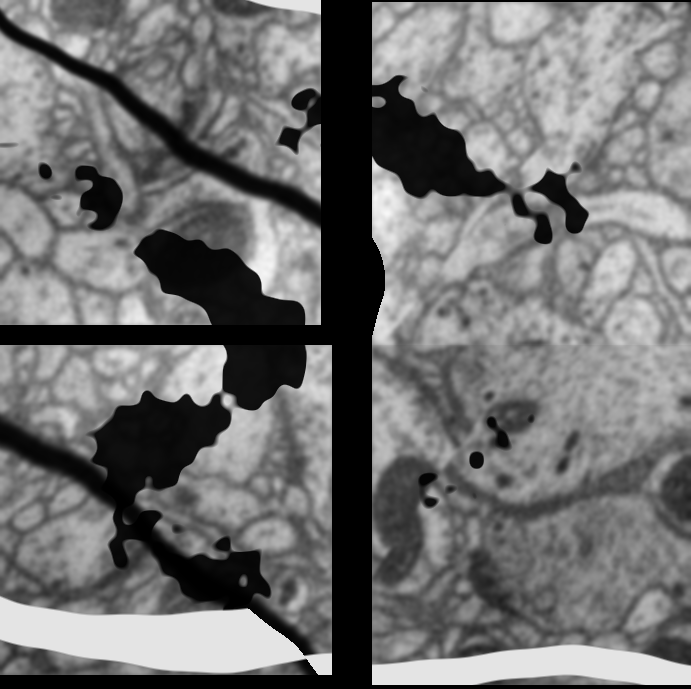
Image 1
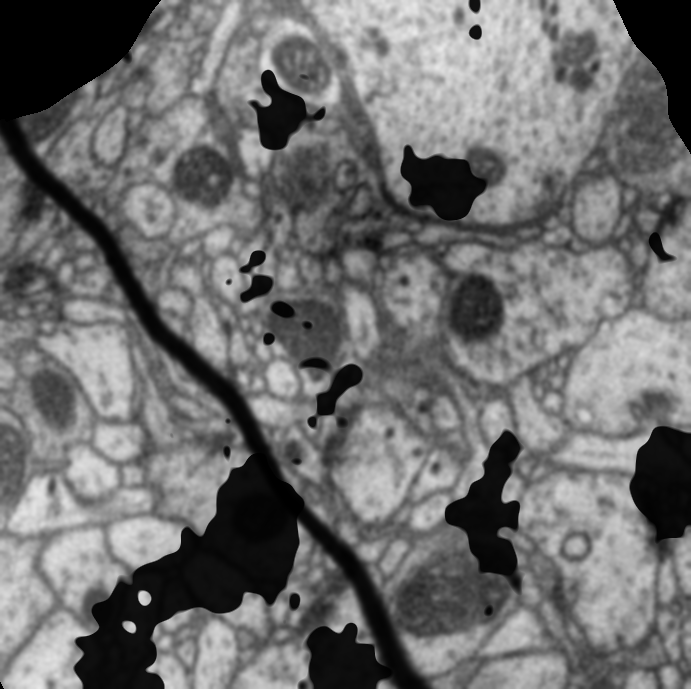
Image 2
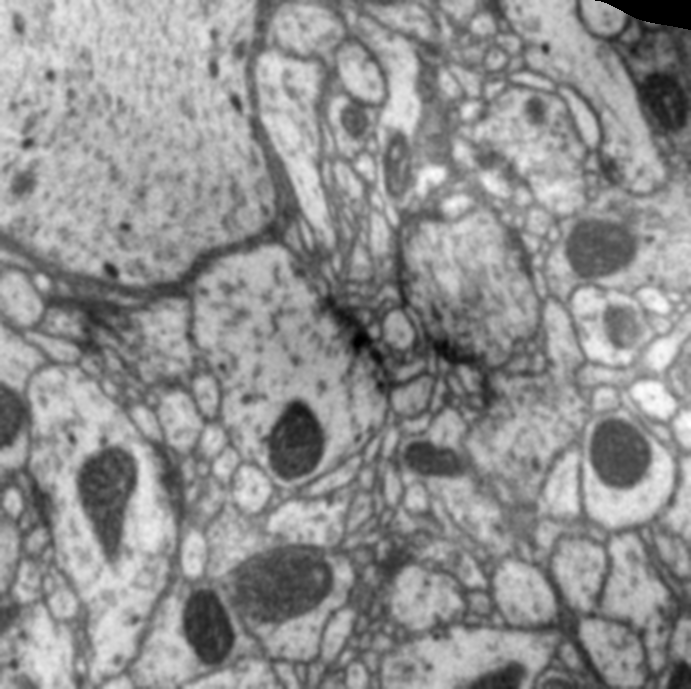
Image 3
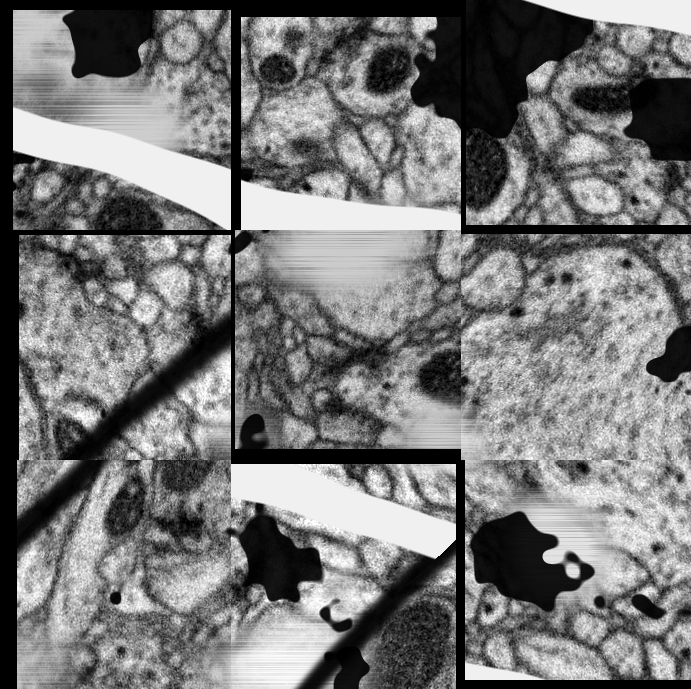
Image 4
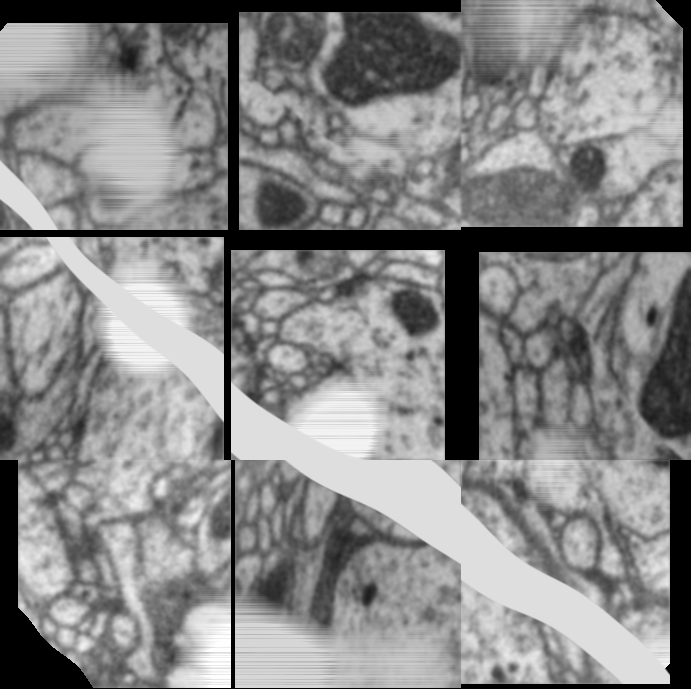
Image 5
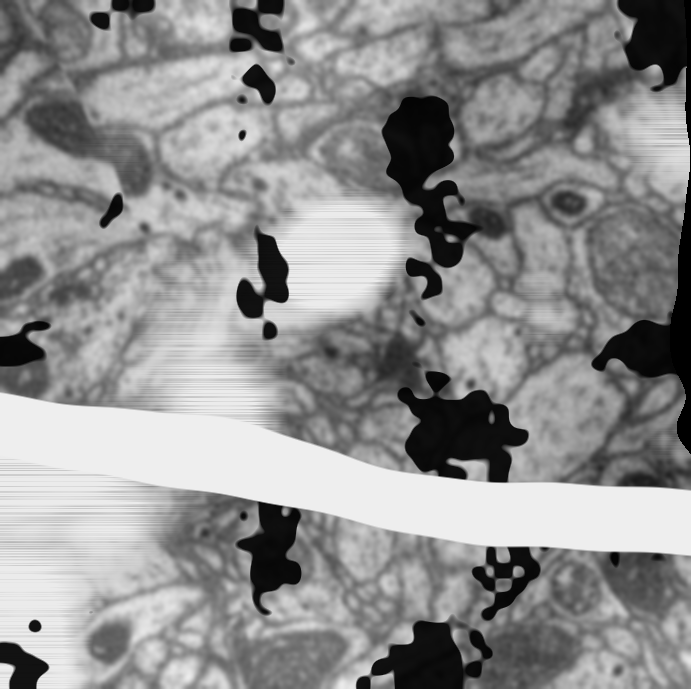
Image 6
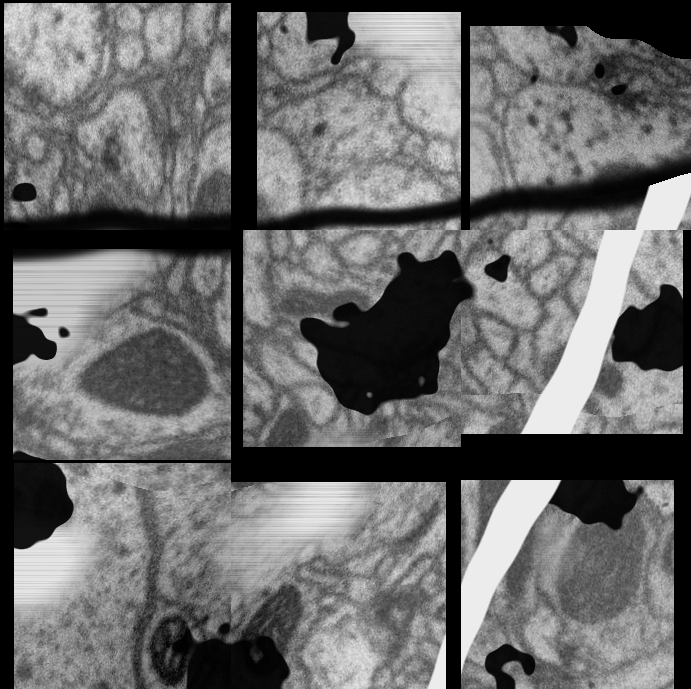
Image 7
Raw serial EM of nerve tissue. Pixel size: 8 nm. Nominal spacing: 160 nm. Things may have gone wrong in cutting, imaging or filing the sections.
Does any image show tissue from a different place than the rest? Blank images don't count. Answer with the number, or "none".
6

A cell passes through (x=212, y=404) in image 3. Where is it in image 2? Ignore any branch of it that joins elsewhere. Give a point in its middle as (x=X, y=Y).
(x=496, y=418)

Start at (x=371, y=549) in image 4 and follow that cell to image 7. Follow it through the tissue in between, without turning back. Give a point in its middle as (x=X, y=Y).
(x=521, y=359)

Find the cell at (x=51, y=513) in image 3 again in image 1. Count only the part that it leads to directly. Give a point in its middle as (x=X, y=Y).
(x=79, y=550)

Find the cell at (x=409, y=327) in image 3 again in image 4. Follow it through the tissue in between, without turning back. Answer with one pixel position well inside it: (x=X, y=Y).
(x=595, y=196)

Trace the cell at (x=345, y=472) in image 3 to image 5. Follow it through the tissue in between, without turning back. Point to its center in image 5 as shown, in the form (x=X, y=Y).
(x=418, y=276)

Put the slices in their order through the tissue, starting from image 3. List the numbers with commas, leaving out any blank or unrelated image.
3, 5, 2, 1, 7, 4

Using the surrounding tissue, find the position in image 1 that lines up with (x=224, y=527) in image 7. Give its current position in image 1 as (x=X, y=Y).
(x=565, y=571)

